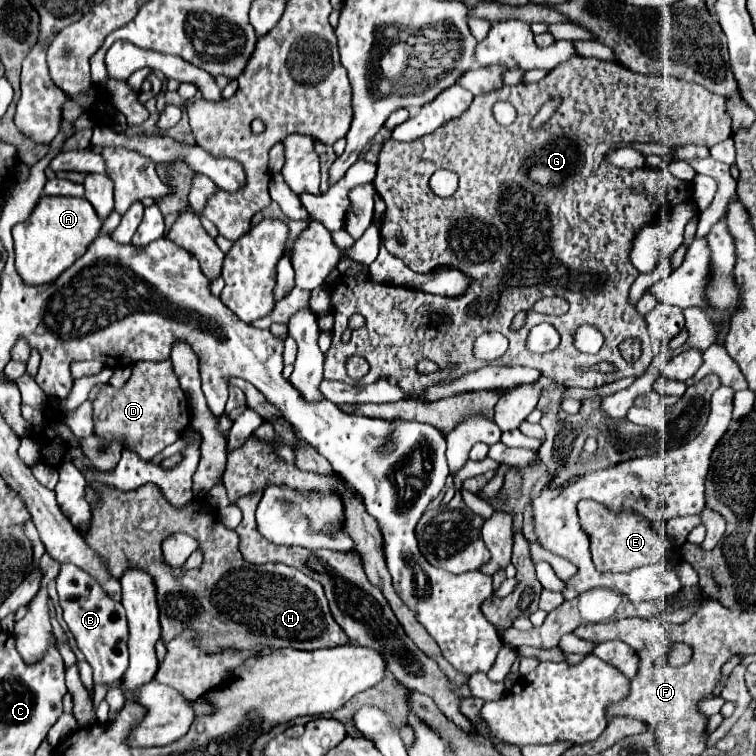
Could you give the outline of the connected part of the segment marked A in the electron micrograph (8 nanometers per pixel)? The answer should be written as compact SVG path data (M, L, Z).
M42 196L28 220L12 228L14 250L16 250L16 270L22 282L36 286L58 278L68 266L72 266L98 236L102 222L96 210L84 198L66 196Z

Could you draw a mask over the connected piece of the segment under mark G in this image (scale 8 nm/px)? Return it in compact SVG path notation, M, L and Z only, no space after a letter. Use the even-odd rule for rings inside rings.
M572 56L570 60L558 64L558 66L556 66L554 70L550 70L550 72L544 72L544 70L524 72L522 82L524 82L524 84L502 86L502 88L498 88L498 90L492 90L492 92L474 96L474 102L470 104L470 110L466 110L466 114L462 114L462 118L454 118L454 120L446 122L446 126L440 126L436 132L432 132L432 134L428 134L428 136L422 136L422 138L418 138L418 140L414 140L414 142L404 144L404 142L398 142L398 140L394 140L394 138L384 140L382 150L380 150L380 156L378 156L378 174L376 174L376 178L374 178L374 186L376 186L376 192L380 194L380 198L386 202L386 218L384 218L384 244L386 244L386 250L388 250L392 256L400 258L400 260L402 260L410 270L414 270L414 272L432 272L436 266L448 266L448 268L458 268L458 270L462 270L464 274L472 276L476 282L468 288L468 292L466 292L462 298L444 298L444 296L436 296L436 294L426 294L426 292L422 292L422 290L408 290L408 288L396 288L396 286L388 286L388 284L374 284L372 280L368 280L368 278L364 278L364 276L360 276L360 278L340 278L340 280L332 286L332 312L334 312L336 322L334 322L334 332L332 332L332 348L328 350L326 362L324 362L324 378L334 378L334 380L340 380L340 382L346 382L346 384L352 382L352 384L358 384L358 386L368 386L370 382L376 382L378 378L394 378L396 384L398 384L402 390L408 390L410 396L418 396L418 394L422 394L422 390L426 390L426 386L434 386L434 382L453 380L459 378L463 374L468 374L470 370L480 370L482 366L488 366L486 362L480 362L480 360L474 358L474 354L472 354L472 344L474 344L474 340L476 340L478 334L490 332L490 330L498 330L498 332L502 332L502 334L510 340L510 350L506 350L506 354L504 354L500 360L492 362L490 366L534 366L534 368L540 368L542 374L552 376L552 378L564 382L566 386L594 388L594 386L602 386L602 384L614 382L614 380L618 380L618 378L640 376L640 374L648 368L648 364L652 362L652 350L642 350L642 356L640 356L636 362L626 362L626 360L622 358L618 346L620 346L624 340L628 340L628 338L634 337L643 341L640 337L645 336L646 340L648 340L648 328L646 328L646 322L636 314L634 306L628 304L628 292L630 292L630 286L632 286L632 282L634 282L636 276L638 276L638 270L636 270L634 264L630 262L630 246L632 246L632 242L634 242L636 228L642 228L642 226L650 224L650 222L656 218L656 184L654 184L654 182L658 182L658 180L656 180L656 178L630 178L632 174L628 174L628 172L618 172L618 174L616 174L616 170L610 168L610 166L606 164L606 154L610 152L612 144L616 144L616 142L659 142L660 144L664 144L664 146L670 146L670 148L674 148L674 146L684 146L684 144L702 144L702 146L708 146L708 148L710 148L710 146L714 146L714 144L718 144L718 142L722 142L722 140L726 140L726 138L730 136L730 124L732 124L732 118L730 118L730 114L728 114L728 108L726 108L726 96L720 96L720 94L714 94L714 92L708 94L708 92L704 90L704 86L698 86L696 82L680 82L680 80L675 79L674 76L671 76L671 84L670 78L668 78L667 85L667 79L660 75L642 76L642 74L636 74L636 72L630 72L630 70L622 68L618 62L606 62L606 60L584 58L584 56ZM554 96L560 98L560 106L558 106L558 110L552 114L552 118L548 120L548 124L546 124L542 130L538 130L538 132L528 130L528 124L530 124L532 116L536 114L536 110L540 110L542 104L548 102L548 100L552 100ZM500 100L504 100L504 102L510 100L510 104L512 104L512 106L516 108L516 112L518 112L514 124L510 124L510 126L500 126L500 124L494 120L494 116L492 116L492 106L494 106L496 102L500 102ZM440 168L454 170L454 172L458 174L458 178L460 178L458 190L456 190L452 196L448 196L448 198L436 196L436 194L432 192L432 188L428 186L430 176L432 176L436 170L440 170ZM636 184L644 184L644 194L640 194L640 196L630 194L630 188L636 186ZM616 234L618 234L618 254L616 254L616 246L614 246ZM546 296L560 296L560 298L568 300L570 310L568 310L564 316L544 316L544 314L534 312L534 304L536 304L540 298L546 298ZM356 312L362 314L362 316L366 318L366 326L360 328L360 330L354 330L350 342L344 344L344 342L342 342L342 334L344 334L344 330L346 330L346 320L348 320L352 314L356 314ZM518 312L526 312L526 324L524 324L522 328L518 328L518 330L512 330L510 324L512 324L512 320L514 320L514 316L516 316ZM540 322L550 322L550 324L560 332L560 336L562 336L560 350L556 350L556 352L552 352L552 354L530 354L530 352L524 348L528 330L530 330L532 326L540 324ZM582 324L596 326L596 328L602 332L602 336L604 336L604 346L602 346L602 350L600 350L598 354L594 354L594 356L592 356L592 354L582 354L582 352L576 354L576 348L574 348L574 334L576 334L576 330L578 330ZM348 354L360 354L360 356L366 358L368 364L370 364L370 372L368 372L362 380L358 380L358 382L354 382L354 380L346 374L344 364L346 364L346 356L348 356ZM424 358L436 362L439 367L438 372L432 372L432 374L420 374L416 366L418 366L418 362L424 360ZM600 362L610 362L610 364L614 366L614 372L598 372L598 370L594 370L594 366L600 364ZM451 364L453 365L453 368L451 370L445 370Z

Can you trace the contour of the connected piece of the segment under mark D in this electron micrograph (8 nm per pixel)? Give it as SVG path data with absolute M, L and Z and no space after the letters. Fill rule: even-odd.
M136 362L130 380L114 390L110 384L102 386L94 406L94 436L100 440L118 440L124 450L134 450L142 460L176 442L190 424L190 406L180 382L174 374L172 362Z

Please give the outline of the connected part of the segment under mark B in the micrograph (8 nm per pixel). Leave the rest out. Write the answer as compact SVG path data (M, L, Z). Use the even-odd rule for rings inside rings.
M64 564L56 578L56 588L60 596L60 606L64 610L64 620L74 634L78 648L84 652L86 662L94 670L96 684L114 684L122 678L128 668L128 626L126 614L120 602L114 602L106 592L94 582L94 578L72 564Z

